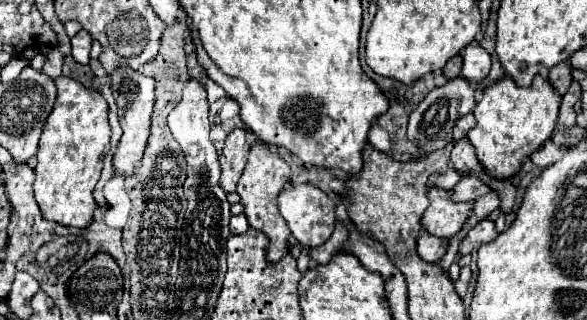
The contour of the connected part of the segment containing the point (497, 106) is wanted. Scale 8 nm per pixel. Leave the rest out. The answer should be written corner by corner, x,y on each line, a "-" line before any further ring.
540,75
534,77
530,87
516,87
516,83
506,77
488,87
482,95
482,101
474,109
478,125
468,133
468,139
474,145
484,171
496,179
514,177
520,171
524,159
538,151
552,135
560,99
562,97
554,95
550,83

